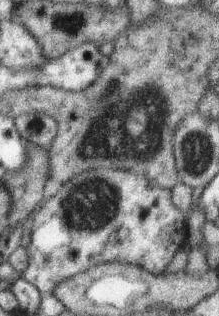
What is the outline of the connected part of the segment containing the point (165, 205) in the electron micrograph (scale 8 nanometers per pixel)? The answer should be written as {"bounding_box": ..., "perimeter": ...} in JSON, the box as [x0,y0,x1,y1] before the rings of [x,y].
{"bounding_box":[23,167,188,296],"perimeter":[[[99,167],[75,175],[62,184],[61,189],[47,199],[47,203],[38,206],[37,211],[31,215],[28,224],[32,228],[34,238],[26,248],[29,264],[23,277],[31,285],[38,287],[43,296],[47,296],[64,279],[104,263],[124,262],[143,266],[145,271],[153,275],[164,274],[175,253],[186,245],[188,237],[187,215],[181,213],[171,199],[170,190],[149,181],[146,174],[142,175],[133,170]]]}

